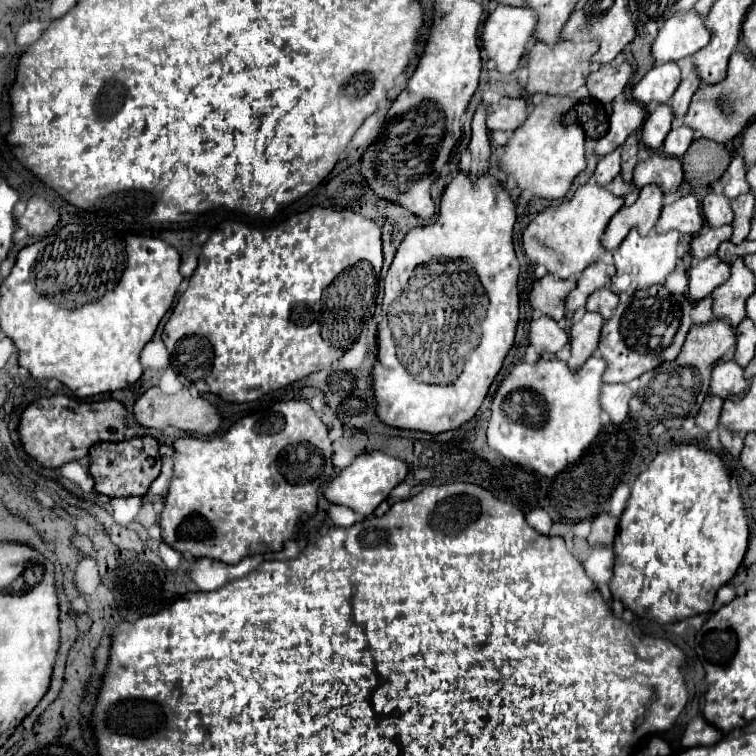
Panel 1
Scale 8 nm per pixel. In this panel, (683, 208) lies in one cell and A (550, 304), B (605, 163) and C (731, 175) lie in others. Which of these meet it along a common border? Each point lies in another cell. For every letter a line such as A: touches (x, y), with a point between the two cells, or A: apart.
A: apart
B: apart
C: apart

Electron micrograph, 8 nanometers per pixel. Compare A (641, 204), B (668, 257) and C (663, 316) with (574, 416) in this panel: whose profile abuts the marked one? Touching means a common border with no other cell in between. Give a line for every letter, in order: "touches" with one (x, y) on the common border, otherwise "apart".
A: apart
B: apart
C: touches (605, 369)

